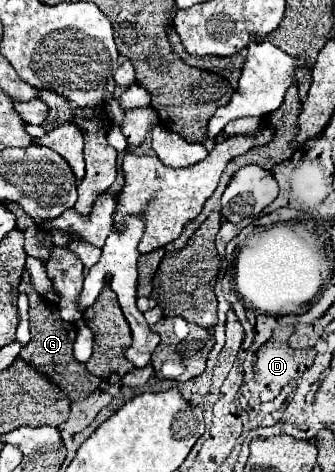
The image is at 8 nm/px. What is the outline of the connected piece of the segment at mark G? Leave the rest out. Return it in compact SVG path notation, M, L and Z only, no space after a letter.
M23 272L23 278L21 278L21 284L19 284L19 292L27 294L29 296L29 320L31 320L31 340L27 346L23 346L21 350L21 358L31 364L37 372L45 374L51 382L55 382L67 396L71 402L81 402L85 400L87 396L91 396L99 386L101 386L101 380L95 378L87 368L85 364L77 362L73 358L73 342L75 342L75 326L73 324L67 324L59 318L59 308L55 304L49 304L45 302L29 284L29 274Z

